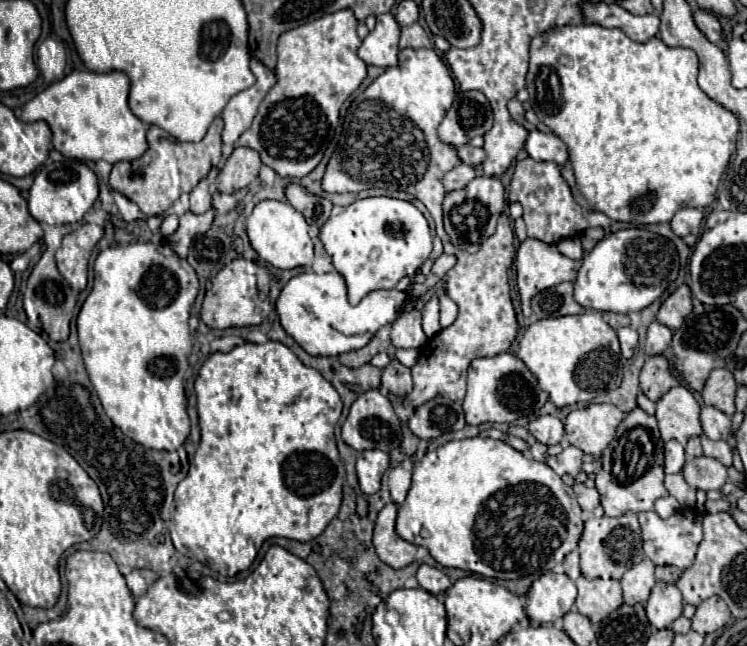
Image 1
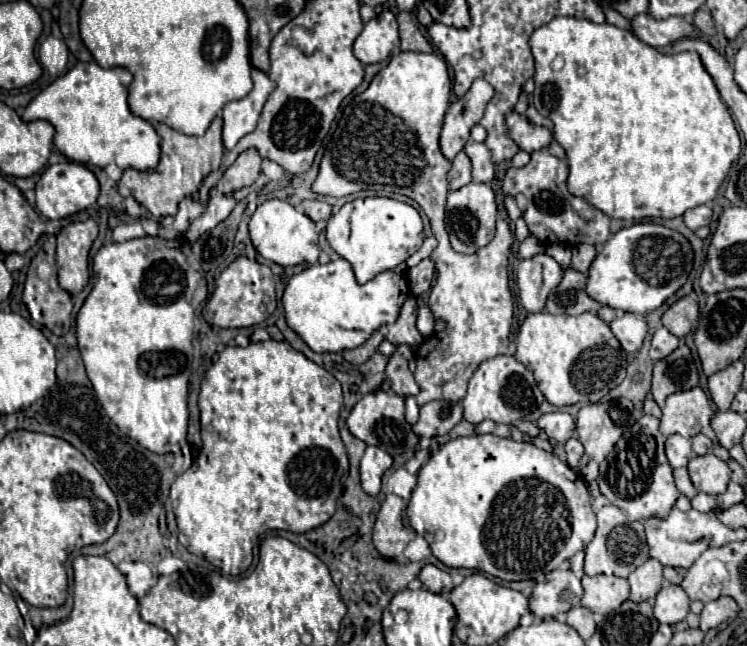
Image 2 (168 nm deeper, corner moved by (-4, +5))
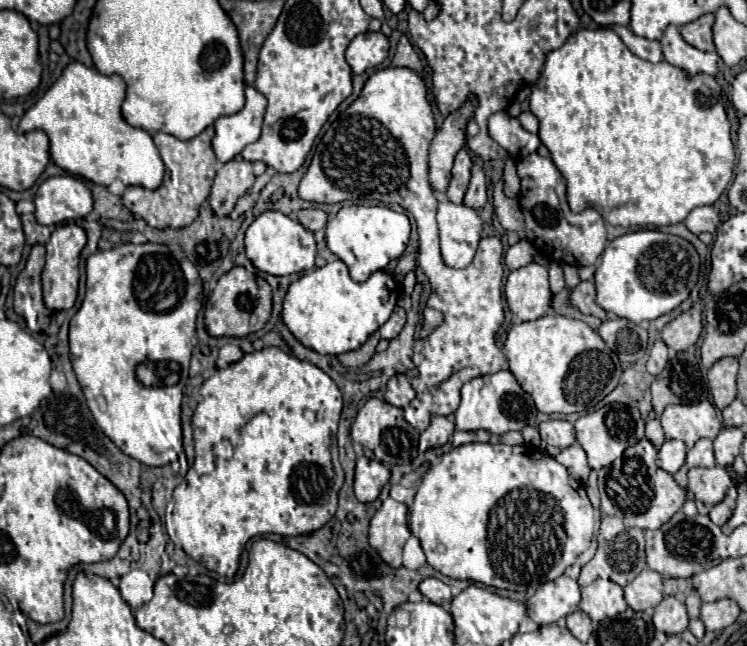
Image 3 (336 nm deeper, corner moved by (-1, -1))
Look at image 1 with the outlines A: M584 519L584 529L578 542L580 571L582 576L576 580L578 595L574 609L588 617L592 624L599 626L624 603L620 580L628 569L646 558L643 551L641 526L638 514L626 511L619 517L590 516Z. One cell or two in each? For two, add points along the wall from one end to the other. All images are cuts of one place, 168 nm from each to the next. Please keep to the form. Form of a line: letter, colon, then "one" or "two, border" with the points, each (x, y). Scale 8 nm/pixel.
A: two, border (582, 576), (586, 578), (602, 577), (619, 580)

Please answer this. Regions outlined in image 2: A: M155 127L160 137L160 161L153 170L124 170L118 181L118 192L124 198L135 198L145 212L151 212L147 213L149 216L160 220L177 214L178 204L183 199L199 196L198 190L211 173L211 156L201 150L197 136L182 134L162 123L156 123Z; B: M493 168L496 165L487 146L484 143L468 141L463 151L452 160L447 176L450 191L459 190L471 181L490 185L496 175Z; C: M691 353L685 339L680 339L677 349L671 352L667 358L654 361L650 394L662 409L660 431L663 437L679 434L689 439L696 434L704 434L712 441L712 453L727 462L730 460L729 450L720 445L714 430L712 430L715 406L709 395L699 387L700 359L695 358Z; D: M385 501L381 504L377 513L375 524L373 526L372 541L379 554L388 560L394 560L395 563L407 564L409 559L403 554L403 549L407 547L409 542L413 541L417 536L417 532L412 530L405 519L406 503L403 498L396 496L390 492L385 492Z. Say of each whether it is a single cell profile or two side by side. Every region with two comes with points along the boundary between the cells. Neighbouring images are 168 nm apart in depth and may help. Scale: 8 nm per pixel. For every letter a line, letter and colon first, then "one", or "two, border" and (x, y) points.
A: one
B: two, border (464, 150), (464, 153), (471, 162), (472, 180)
C: two, border (698, 387), (695, 386), (671, 393), (665, 399), (661, 408)
D: one

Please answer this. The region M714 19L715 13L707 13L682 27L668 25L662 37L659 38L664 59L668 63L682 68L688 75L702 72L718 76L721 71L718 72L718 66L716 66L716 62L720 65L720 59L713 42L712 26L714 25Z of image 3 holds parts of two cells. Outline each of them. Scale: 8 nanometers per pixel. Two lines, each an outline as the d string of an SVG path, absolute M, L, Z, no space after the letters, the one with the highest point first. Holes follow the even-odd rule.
M707 13L693 20L693 22L684 24L684 26L679 27L682 38L684 38L688 44L700 50L705 50L706 52L715 51L712 32L714 19L715 13Z
M668 25L664 34L659 38L662 55L668 63L685 70L688 75L702 72L718 76L720 59L716 51L706 52L688 44L678 26Z

